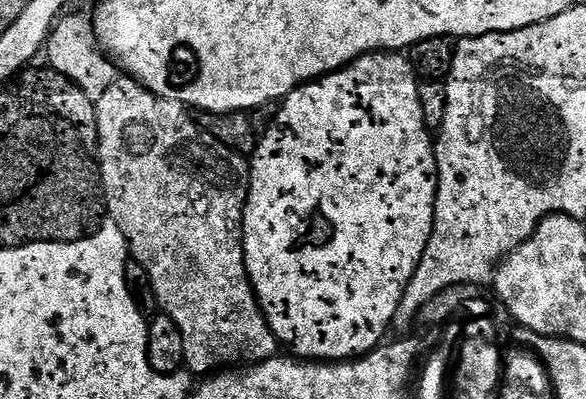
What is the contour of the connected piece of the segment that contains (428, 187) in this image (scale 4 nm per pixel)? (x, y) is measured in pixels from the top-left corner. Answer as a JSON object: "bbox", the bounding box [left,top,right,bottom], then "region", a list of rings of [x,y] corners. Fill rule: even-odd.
{"bbox":[242,51,437,363],"region":[[[378,51],[376,53],[366,53],[358,61],[352,61],[343,69],[337,69],[333,73],[326,73],[324,77],[317,78],[316,81],[308,81],[305,85],[298,85],[297,88],[283,98],[280,102],[277,118],[270,123],[269,130],[260,134],[257,150],[254,151],[251,164],[249,166],[249,194],[245,204],[245,218],[243,219],[242,237],[245,239],[245,266],[249,272],[249,281],[253,284],[253,292],[257,295],[257,301],[261,304],[261,310],[265,312],[267,323],[271,331],[277,337],[282,346],[285,345],[294,358],[307,361],[320,361],[322,363],[340,363],[350,359],[365,356],[366,353],[373,352],[386,340],[385,332],[390,332],[393,316],[399,307],[399,303],[405,294],[405,288],[410,279],[415,275],[419,267],[419,259],[423,259],[423,251],[431,239],[433,230],[433,212],[435,211],[435,199],[437,198],[437,155],[435,152],[435,141],[431,136],[431,131],[425,125],[423,119],[423,107],[419,107],[419,77],[415,72],[413,64],[409,62],[408,56],[397,51]]]}

